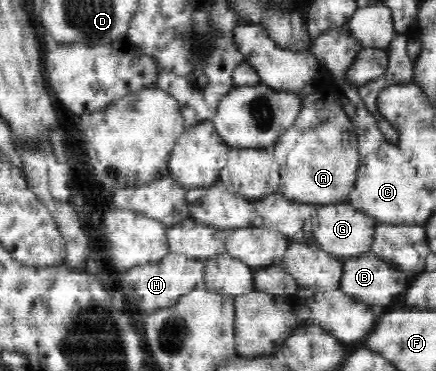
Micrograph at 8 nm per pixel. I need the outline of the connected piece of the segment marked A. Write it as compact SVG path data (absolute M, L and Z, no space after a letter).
M317 88L309 90L303 98L295 124L275 143L275 158L281 172L278 191L285 198L321 205L347 200L357 180L360 156L356 129L343 108L334 97L325 97Z

